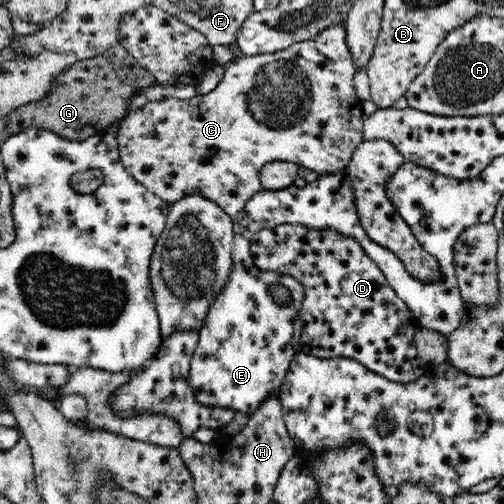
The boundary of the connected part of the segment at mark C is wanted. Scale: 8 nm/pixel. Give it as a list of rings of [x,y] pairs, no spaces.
[[[344,23],[321,33],[315,40],[292,44],[284,51],[268,54],[257,54],[248,56],[237,54],[236,57],[226,65],[224,78],[220,83],[208,93],[198,95],[191,99],[180,100],[176,98],[166,98],[166,100],[156,100],[144,104],[140,110],[130,112],[124,118],[120,130],[118,130],[118,143],[120,159],[128,172],[139,183],[142,183],[150,192],[159,196],[169,203],[178,202],[184,196],[199,194],[206,200],[211,200],[214,204],[221,206],[231,217],[242,210],[245,202],[257,192],[263,190],[261,187],[260,171],[265,164],[274,161],[293,162],[305,168],[312,168],[319,175],[332,173],[336,176],[344,172],[352,158],[356,148],[363,142],[363,102],[356,96],[355,81],[356,66],[354,66],[348,45],[346,45],[346,29]]]

